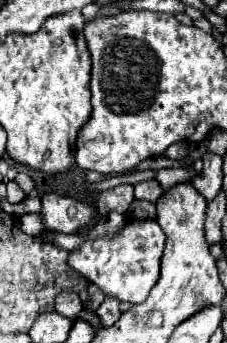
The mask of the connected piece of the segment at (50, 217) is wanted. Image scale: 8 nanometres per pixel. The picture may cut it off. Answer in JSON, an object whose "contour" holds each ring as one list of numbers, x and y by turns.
{"contour":[[45,194,41,198,41,220,45,230,49,232,63,232,75,234,79,226,91,222,95,206,83,204,79,200,59,196,59,194]]}

